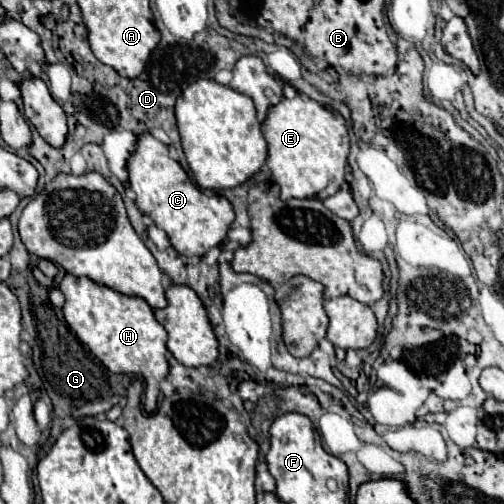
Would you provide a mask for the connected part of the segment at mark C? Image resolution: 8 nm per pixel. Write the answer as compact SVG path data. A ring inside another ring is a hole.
M137 135L135 153L127 159L129 187L135 193L135 203L159 229L163 229L171 245L187 257L203 257L211 247L217 247L233 223L233 207L221 195L207 195L197 189L183 167L169 157L167 145L153 135Z

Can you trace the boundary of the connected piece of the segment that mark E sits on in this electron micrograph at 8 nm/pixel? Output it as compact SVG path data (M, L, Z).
M299 93L295 99L281 99L269 107L261 129L267 141L265 165L281 187L281 199L325 199L339 191L345 181L349 155L349 133L341 113Z

